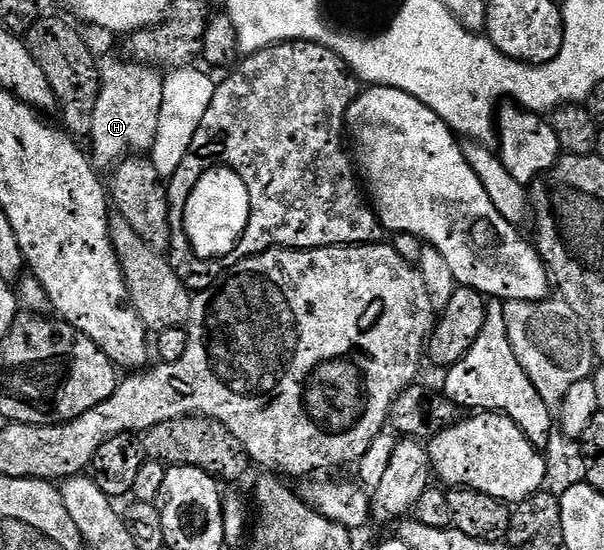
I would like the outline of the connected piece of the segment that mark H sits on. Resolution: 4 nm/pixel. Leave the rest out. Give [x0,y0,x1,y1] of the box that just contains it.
[89,58,164,170]

